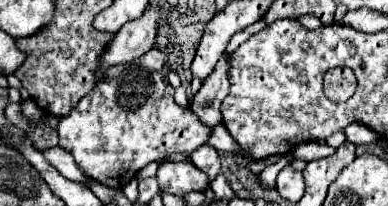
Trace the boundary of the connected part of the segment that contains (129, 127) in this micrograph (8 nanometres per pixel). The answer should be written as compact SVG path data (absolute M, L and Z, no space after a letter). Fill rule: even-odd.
M152 48L130 64L110 66L104 80L100 80L68 116L60 118L58 146L68 150L78 168L92 180L120 190L146 164L174 152L192 154L208 142L212 128L204 126L190 108L182 108L174 102L174 88L166 78L166 62L166 54Z

